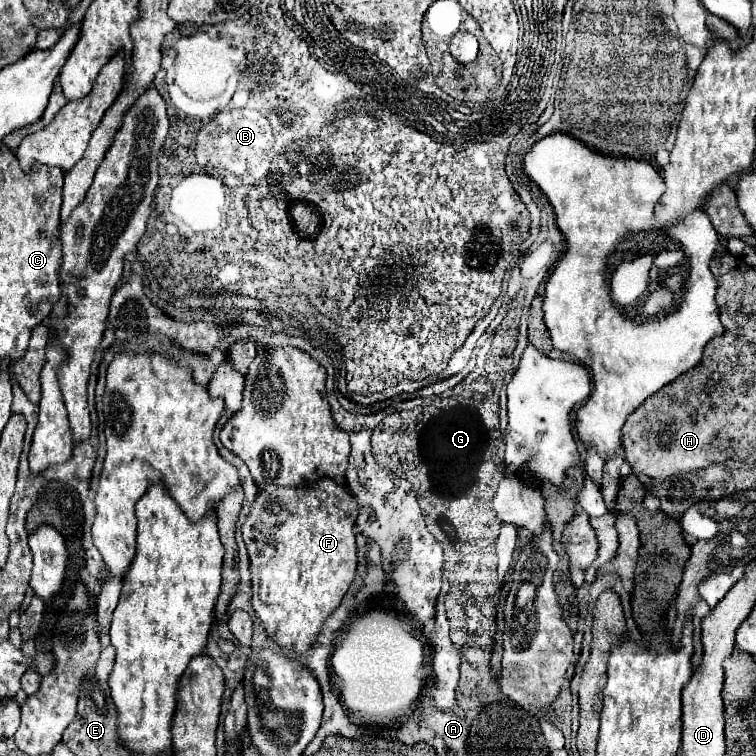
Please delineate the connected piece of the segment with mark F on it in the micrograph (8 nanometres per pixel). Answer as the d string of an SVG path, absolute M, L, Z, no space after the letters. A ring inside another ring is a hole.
M325 477L314 487L304 489L276 489L276 499L262 491L242 525L242 537L248 547L250 575L252 575L252 607L266 629L266 635L280 649L306 653L316 641L326 617L340 605L356 573L356 541L354 521L358 517L356 499L336 481Z

